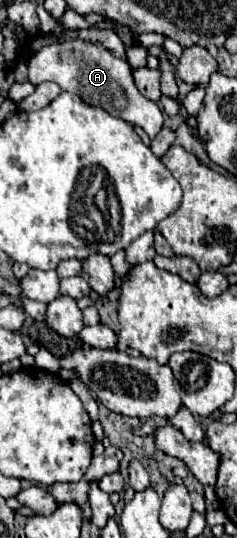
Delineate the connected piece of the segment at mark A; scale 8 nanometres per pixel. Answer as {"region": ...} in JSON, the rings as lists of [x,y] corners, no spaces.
{"region":[[[68,40],[60,44],[44,46],[30,62],[28,62],[28,78],[34,86],[42,82],[56,82],[62,90],[78,94],[86,104],[106,110],[110,116],[122,118],[134,126],[140,126],[148,138],[152,140],[162,130],[162,110],[148,98],[144,98],[132,78],[132,68],[128,62],[114,58],[102,46],[84,42],[84,40]]]}

